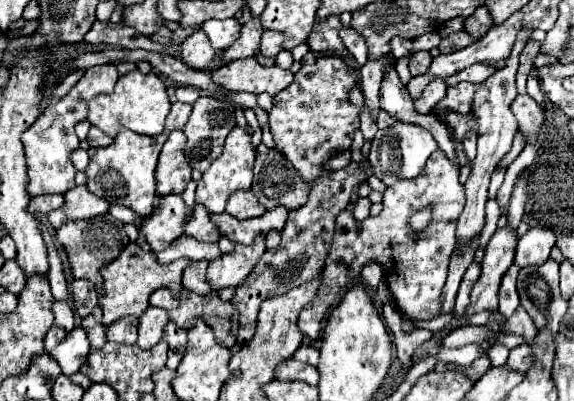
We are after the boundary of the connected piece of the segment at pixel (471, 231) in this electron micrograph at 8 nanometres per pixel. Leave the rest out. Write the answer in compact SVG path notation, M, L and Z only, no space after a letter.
M525 28L525 30L519 30L517 34L517 42L513 44L513 50L509 54L509 58L505 60L505 66L503 70L497 70L489 80L481 82L475 90L475 96L473 96L473 116L477 118L477 126L479 126L479 142L477 142L477 158L473 160L471 164L471 176L465 184L465 192L467 192L467 202L465 202L465 208L459 216L456 229L457 247L460 247L464 243L471 242L473 238L477 238L477 234L481 234L483 230L483 224L485 224L485 204L489 200L489 194L487 194L487 188L489 188L489 176L491 172L497 168L497 164L501 162L501 158L511 150L511 142L513 142L513 136L517 132L517 120L513 118L513 112L511 112L511 104L513 100L517 98L517 88L515 88L515 72L517 72L517 66L519 66L519 54L521 50L525 48L525 44L529 42L531 38L531 30Z

